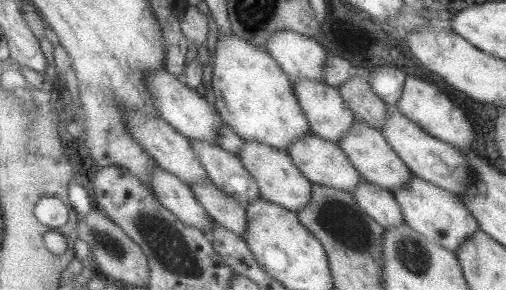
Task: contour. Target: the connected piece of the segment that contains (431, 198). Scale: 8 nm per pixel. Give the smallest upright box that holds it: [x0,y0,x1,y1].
[392,174,480,253]

